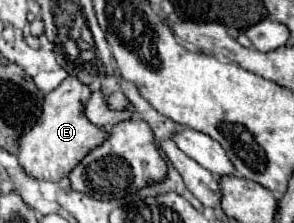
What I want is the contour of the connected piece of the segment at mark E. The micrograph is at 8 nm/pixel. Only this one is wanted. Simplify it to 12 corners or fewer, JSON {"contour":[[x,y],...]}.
{"contour":[[67,76],[19,140],[29,176],[59,182],[107,138]]}

